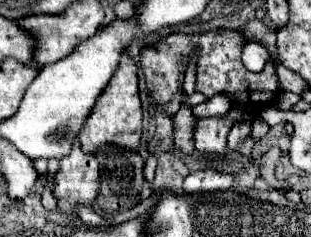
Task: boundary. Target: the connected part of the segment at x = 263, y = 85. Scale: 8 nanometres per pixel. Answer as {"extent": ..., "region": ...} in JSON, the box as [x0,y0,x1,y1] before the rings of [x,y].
{"extent":[140,28,280,116],"region":[[[218,28],[218,30],[208,30],[202,34],[172,32],[168,38],[158,42],[156,46],[146,48],[142,52],[140,64],[144,70],[146,90],[152,98],[152,102],[156,106],[160,106],[160,104],[174,100],[176,92],[180,92],[180,88],[182,88],[180,64],[182,64],[182,60],[196,56],[196,92],[204,94],[208,100],[216,94],[228,94],[232,98],[232,106],[242,108],[250,116],[258,116],[258,112],[264,110],[266,106],[270,106],[274,102],[274,98],[278,96],[280,82],[276,76],[274,62],[268,62],[266,68],[258,74],[252,74],[244,68],[240,54],[242,54],[242,48],[246,42],[248,42],[248,38],[242,32]]]}

